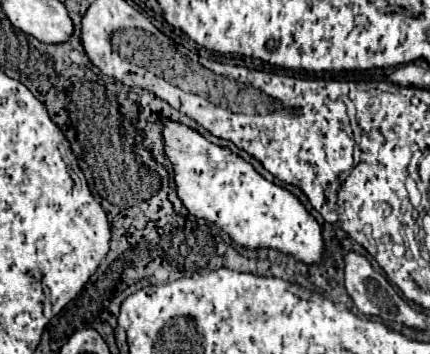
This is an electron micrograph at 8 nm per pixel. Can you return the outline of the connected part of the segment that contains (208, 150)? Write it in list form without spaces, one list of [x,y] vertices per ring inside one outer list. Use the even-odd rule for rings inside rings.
[[[164,121],[164,139],[166,155],[174,163],[178,197],[192,215],[214,221],[238,245],[250,249],[278,249],[304,263],[322,259],[324,241],[320,225],[290,191],[266,181],[242,157],[224,147],[214,147],[198,131],[192,131],[186,125]]]

